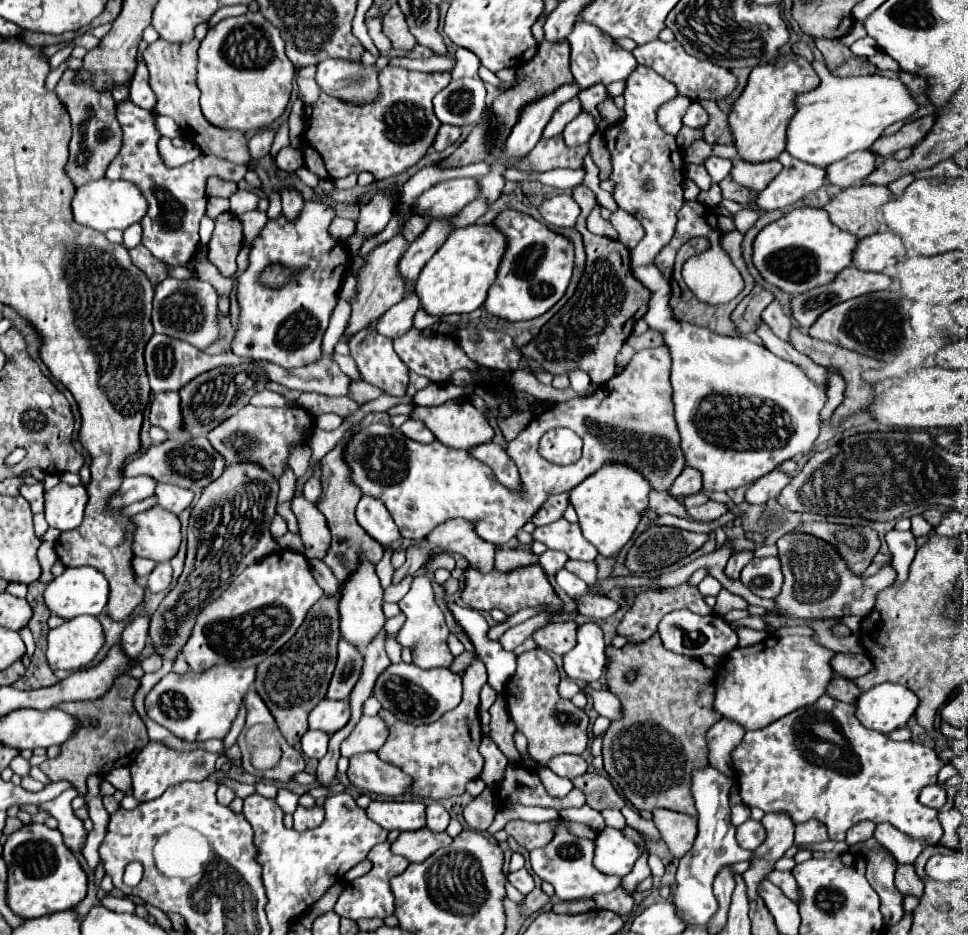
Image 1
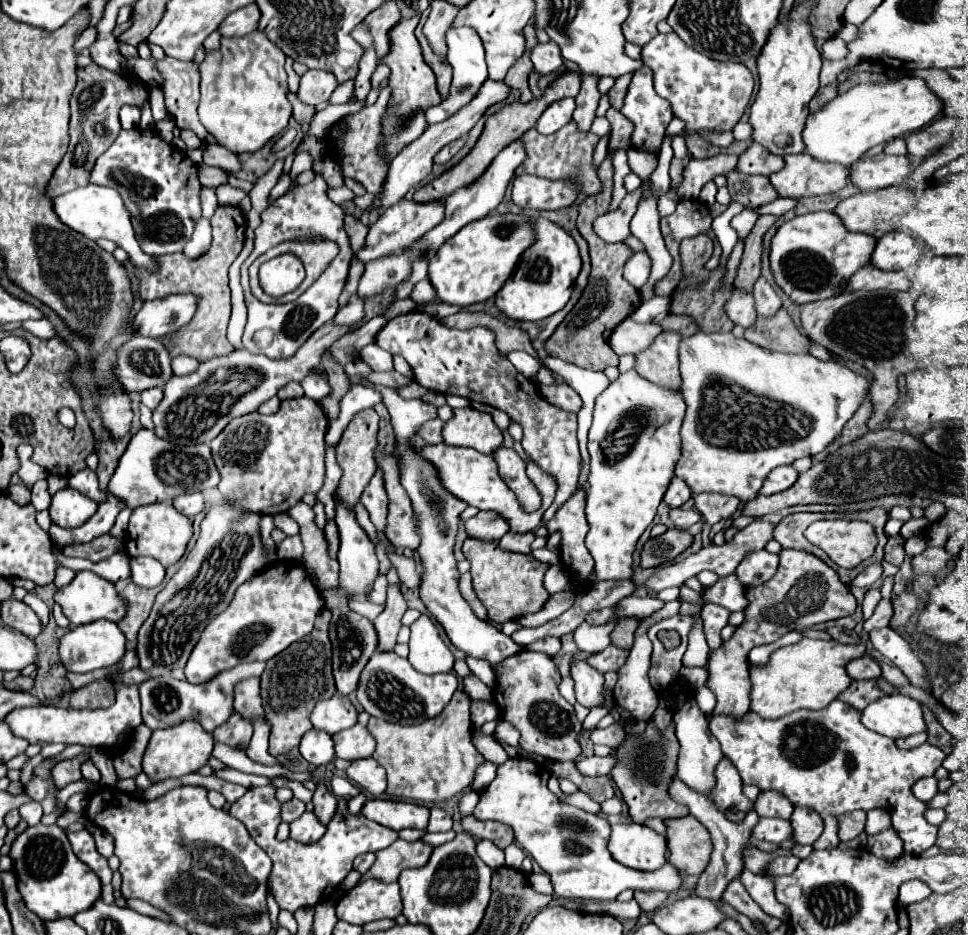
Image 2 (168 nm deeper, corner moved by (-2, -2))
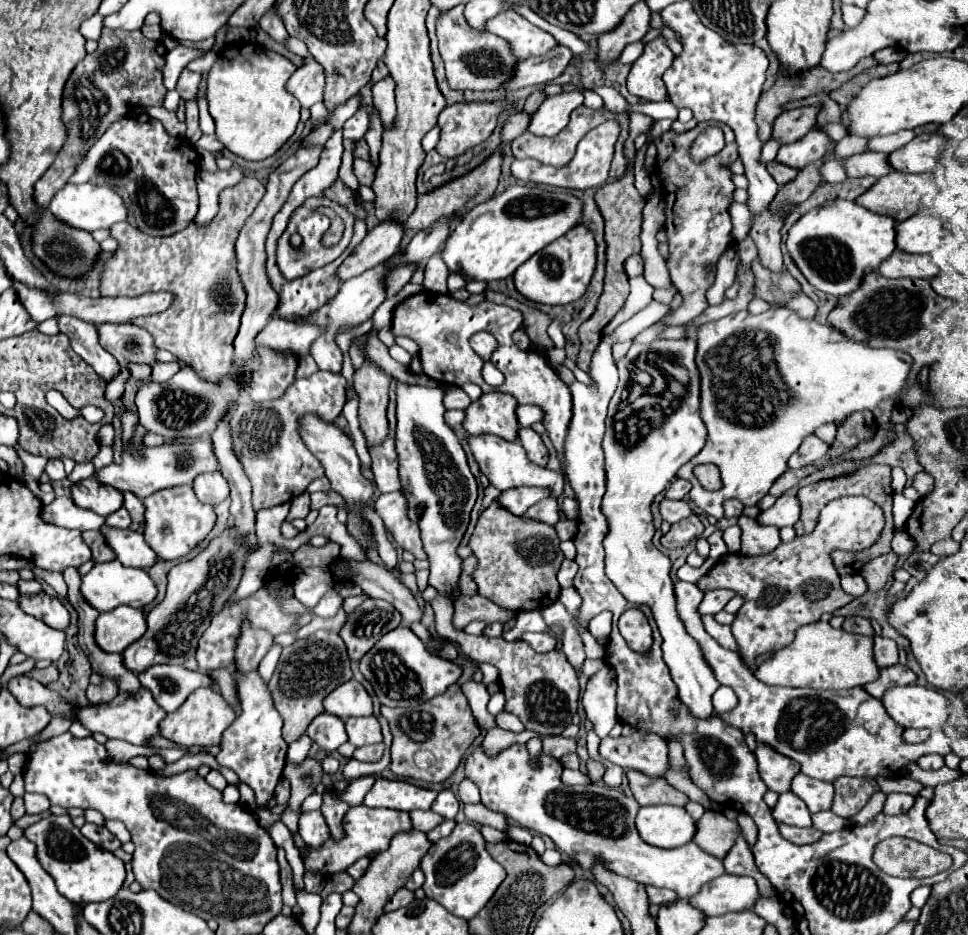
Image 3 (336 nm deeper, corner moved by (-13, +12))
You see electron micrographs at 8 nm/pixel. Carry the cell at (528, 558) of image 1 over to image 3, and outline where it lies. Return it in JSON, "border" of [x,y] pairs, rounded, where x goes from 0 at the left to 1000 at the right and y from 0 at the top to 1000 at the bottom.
{"border":[[[562,533],[558,535],[554,541],[550,541],[541,554],[545,556],[554,556],[554,558],[562,558],[566,563],[572,563],[576,556],[579,556],[579,550],[576,550],[576,537],[570,537],[570,533]]]}

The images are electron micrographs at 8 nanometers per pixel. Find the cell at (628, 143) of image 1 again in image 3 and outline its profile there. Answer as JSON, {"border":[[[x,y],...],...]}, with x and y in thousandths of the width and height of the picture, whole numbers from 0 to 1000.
{"border":[[[684,39],[669,45],[665,58],[653,68],[649,79],[649,98],[669,109],[688,109],[690,96],[684,88],[684,79],[694,68],[694,62],[696,58],[688,51]]]}

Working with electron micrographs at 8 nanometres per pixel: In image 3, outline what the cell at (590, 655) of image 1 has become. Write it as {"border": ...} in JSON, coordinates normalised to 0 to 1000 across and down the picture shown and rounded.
{"border":[[[628,710],[622,712],[610,727],[601,744],[601,753],[607,770],[614,774],[614,783],[620,789],[626,789],[634,774],[638,772],[636,764],[636,719]]]}

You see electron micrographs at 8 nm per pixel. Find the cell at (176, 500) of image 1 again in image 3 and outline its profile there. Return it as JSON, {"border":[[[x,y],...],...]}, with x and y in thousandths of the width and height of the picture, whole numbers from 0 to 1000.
{"border":[[[219,505],[219,507],[207,507],[200,516],[200,526],[205,530],[207,537],[223,541],[227,539],[233,530],[236,530],[236,518],[229,511],[227,505]]]}

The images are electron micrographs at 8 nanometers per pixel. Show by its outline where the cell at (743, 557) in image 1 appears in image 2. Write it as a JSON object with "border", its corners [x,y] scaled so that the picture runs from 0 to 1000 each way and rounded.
{"border":[[[749,616],[745,618],[741,625],[737,625],[735,629],[728,631],[726,642],[732,646],[741,646],[751,650],[753,655],[759,652],[770,652],[772,650],[772,640],[770,640],[770,629],[768,625],[763,625],[761,616]]]}

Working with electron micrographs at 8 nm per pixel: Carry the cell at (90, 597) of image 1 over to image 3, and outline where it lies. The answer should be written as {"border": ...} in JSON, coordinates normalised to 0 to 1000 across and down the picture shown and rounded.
{"border":[[[114,599],[114,601],[99,601],[97,607],[85,616],[85,627],[83,633],[87,637],[87,642],[99,650],[101,655],[112,655],[118,652],[126,646],[136,648],[136,650],[149,650],[151,646],[155,646],[163,631],[159,627],[159,622],[155,620],[155,616],[145,610],[145,607],[132,607],[128,605],[124,599]]]}

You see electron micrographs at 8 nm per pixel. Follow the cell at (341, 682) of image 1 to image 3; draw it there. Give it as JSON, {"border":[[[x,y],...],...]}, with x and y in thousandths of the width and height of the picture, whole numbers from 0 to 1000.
{"border":[[[386,642],[386,652],[366,652],[357,659],[351,682],[360,693],[360,702],[370,708],[401,674],[407,674],[413,667],[413,655],[405,646]]]}

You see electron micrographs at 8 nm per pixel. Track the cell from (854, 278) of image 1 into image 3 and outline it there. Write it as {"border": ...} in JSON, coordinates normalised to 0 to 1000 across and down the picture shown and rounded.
{"border":[[[924,267],[907,287],[903,287],[903,291],[913,297],[957,297],[959,299],[969,293],[969,287],[961,280],[959,274]]]}

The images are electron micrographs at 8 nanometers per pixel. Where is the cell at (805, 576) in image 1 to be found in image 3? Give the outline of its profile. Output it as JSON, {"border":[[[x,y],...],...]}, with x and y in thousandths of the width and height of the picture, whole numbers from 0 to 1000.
{"border":[[[872,530],[866,535],[855,537],[845,552],[843,565],[831,573],[822,573],[818,580],[808,582],[802,593],[793,593],[791,597],[773,597],[769,593],[750,593],[731,616],[727,616],[721,627],[725,631],[736,629],[754,629],[760,635],[769,640],[769,648],[762,652],[760,663],[756,665],[756,678],[762,689],[762,699],[769,706],[769,710],[775,714],[775,719],[781,719],[781,704],[783,699],[789,699],[791,695],[806,695],[812,691],[812,684],[818,684],[822,674],[831,667],[843,665],[851,655],[862,655],[882,642],[880,635],[874,635],[868,627],[868,614],[860,601],[857,590],[860,588],[876,588],[876,590],[888,590],[899,586],[913,567],[913,550],[907,539],[903,539],[895,530]]]}

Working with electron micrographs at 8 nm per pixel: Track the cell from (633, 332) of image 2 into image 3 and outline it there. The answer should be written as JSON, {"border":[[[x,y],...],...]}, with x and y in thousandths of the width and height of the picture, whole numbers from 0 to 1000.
{"border":[[[725,130],[717,139],[711,139],[707,143],[688,141],[678,150],[678,158],[680,158],[678,184],[688,188],[688,199],[690,203],[694,203],[692,210],[696,210],[696,216],[690,222],[688,240],[686,240],[686,246],[690,250],[690,261],[692,261],[690,291],[694,304],[702,308],[702,314],[707,317],[702,329],[690,334],[686,340],[680,342],[686,349],[707,347],[731,327],[727,314],[733,308],[738,295],[727,291],[727,287],[731,282],[740,282],[744,272],[756,261],[756,237],[754,237],[752,220],[756,218],[758,197],[754,184],[748,178],[762,169],[762,156],[756,139],[752,135],[746,135],[750,157],[727,173],[717,173],[713,167],[713,156],[719,150],[719,145],[731,135],[740,135],[740,130],[738,133]]]}

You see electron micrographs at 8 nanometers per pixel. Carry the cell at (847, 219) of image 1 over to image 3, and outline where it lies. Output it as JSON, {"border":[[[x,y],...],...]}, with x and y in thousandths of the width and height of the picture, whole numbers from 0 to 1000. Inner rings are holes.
{"border":[[[921,182],[919,186],[911,188],[903,199],[899,199],[890,210],[886,210],[884,216],[899,227],[915,229],[932,237],[950,227],[950,214],[963,201],[963,186],[934,186]],[[934,225],[936,229],[930,229]]]}

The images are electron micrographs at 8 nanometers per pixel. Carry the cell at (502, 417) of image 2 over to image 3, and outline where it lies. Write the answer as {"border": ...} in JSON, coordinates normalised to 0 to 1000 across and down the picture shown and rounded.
{"border":[[[535,434],[533,445],[539,456],[548,456],[548,453],[560,449],[560,439],[556,434]]]}

